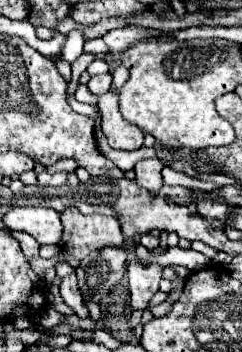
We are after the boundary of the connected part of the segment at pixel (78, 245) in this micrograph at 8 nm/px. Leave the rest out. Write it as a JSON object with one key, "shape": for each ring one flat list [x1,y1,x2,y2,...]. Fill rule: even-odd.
{"shape":[[75,208,61,212,61,222,65,226,61,250,73,258,83,258,93,250,105,246,123,246,123,234,117,218,99,214,79,214]]}

